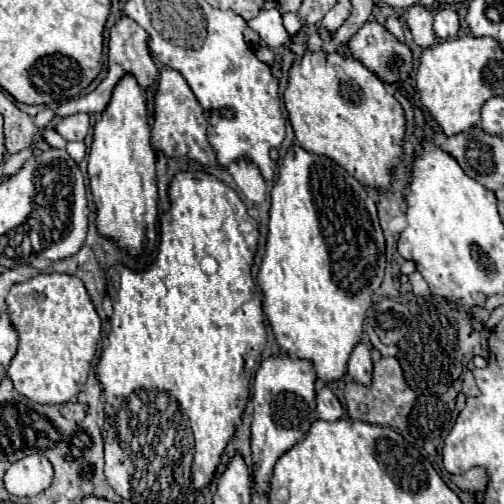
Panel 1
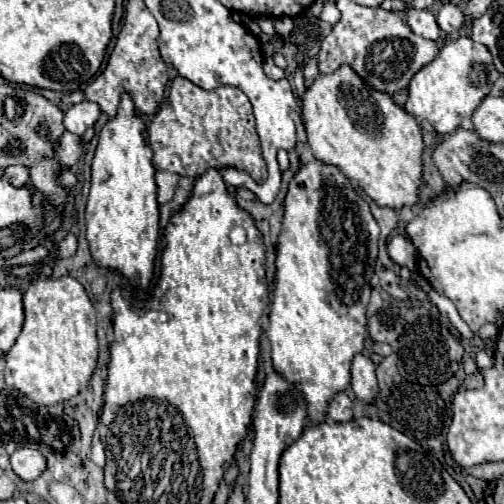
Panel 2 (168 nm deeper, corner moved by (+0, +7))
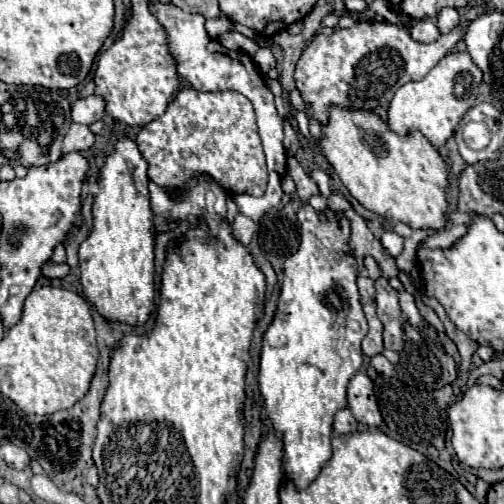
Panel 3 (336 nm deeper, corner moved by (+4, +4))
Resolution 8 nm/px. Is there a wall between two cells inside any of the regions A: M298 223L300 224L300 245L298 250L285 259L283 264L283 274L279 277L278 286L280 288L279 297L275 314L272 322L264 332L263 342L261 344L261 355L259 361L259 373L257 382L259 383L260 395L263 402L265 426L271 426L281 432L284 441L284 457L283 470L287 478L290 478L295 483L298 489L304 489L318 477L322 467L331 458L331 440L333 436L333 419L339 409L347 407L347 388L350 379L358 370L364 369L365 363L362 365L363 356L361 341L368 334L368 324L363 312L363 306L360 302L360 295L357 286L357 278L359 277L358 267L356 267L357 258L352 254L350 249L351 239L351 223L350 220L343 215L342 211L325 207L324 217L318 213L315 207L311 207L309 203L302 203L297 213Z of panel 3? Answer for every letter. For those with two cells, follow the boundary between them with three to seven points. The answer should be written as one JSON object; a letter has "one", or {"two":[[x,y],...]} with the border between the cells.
{"A":"one"}

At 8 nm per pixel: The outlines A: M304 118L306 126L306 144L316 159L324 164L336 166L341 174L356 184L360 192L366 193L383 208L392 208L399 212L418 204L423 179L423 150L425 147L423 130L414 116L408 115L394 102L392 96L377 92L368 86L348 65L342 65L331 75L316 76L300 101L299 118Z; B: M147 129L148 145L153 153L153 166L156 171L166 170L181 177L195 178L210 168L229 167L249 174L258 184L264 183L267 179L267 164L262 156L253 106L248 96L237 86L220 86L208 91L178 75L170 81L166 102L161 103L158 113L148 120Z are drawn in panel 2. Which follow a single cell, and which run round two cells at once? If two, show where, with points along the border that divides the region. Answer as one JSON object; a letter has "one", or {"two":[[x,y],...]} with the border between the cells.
{"A":"one","B":"one"}

